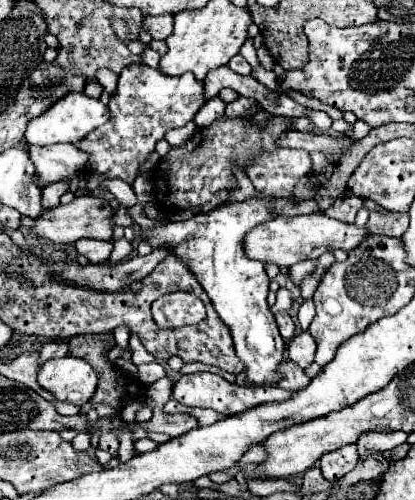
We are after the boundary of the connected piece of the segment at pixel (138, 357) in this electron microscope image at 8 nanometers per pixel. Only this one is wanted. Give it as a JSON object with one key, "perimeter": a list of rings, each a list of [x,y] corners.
{"perimeter":[[[136,336],[130,338],[130,352],[132,352],[132,362],[134,362],[136,366],[148,364],[148,362],[154,362],[154,360],[156,360],[152,354],[148,354],[148,352],[144,350],[144,346],[140,344],[140,340],[138,340]]]}

